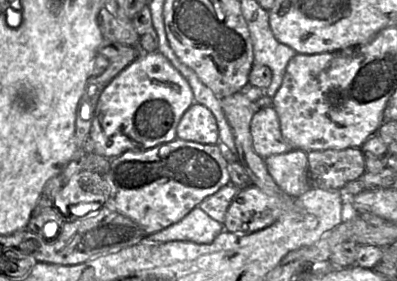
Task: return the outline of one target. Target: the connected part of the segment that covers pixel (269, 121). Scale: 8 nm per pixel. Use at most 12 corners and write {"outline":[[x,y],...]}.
{"outline":[[273,106],[255,112],[252,147],[262,158],[293,150]]}

